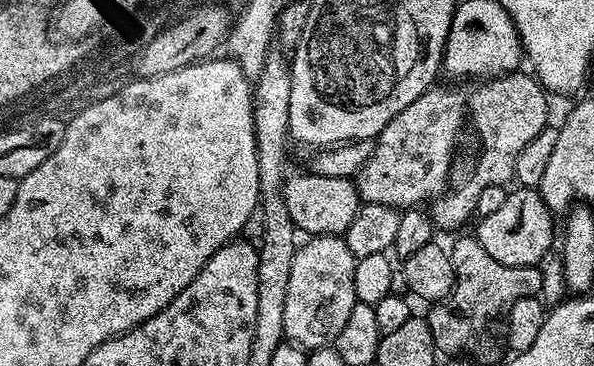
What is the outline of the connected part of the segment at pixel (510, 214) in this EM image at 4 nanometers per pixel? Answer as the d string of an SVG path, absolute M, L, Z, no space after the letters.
M516 187L509 192L506 203L502 203L501 209L494 211L494 215L486 215L475 222L474 236L478 243L482 243L486 255L498 259L498 263L506 263L510 267L526 267L527 265L539 266L540 260L548 253L552 245L552 221L554 215L546 207L539 188Z

